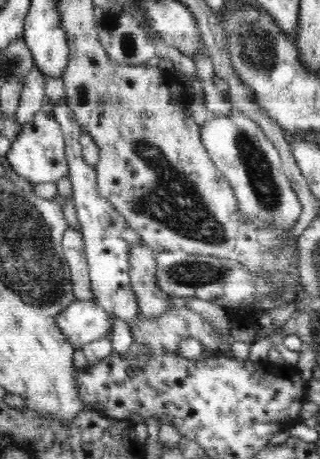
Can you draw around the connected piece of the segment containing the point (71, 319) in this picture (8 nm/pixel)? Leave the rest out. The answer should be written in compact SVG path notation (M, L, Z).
M73 300L57 317L59 332L75 349L110 335L113 318L98 301Z

